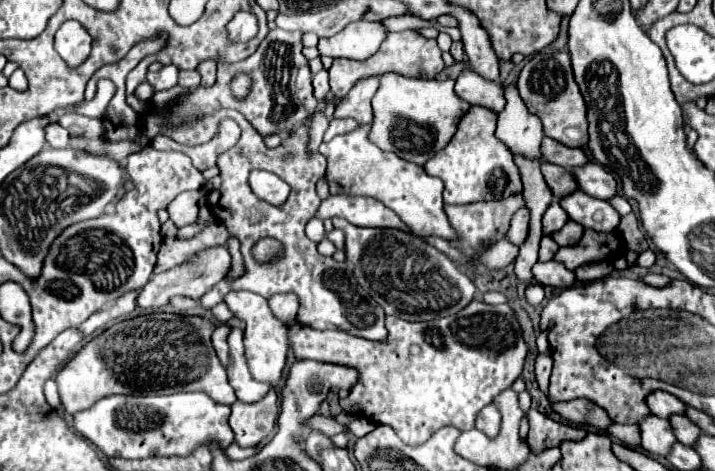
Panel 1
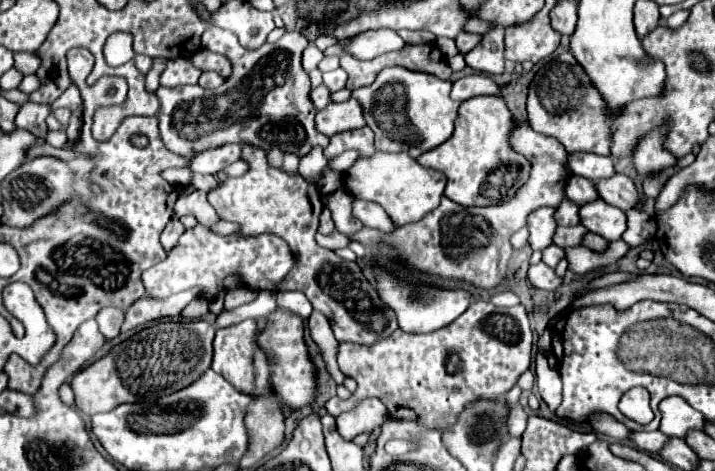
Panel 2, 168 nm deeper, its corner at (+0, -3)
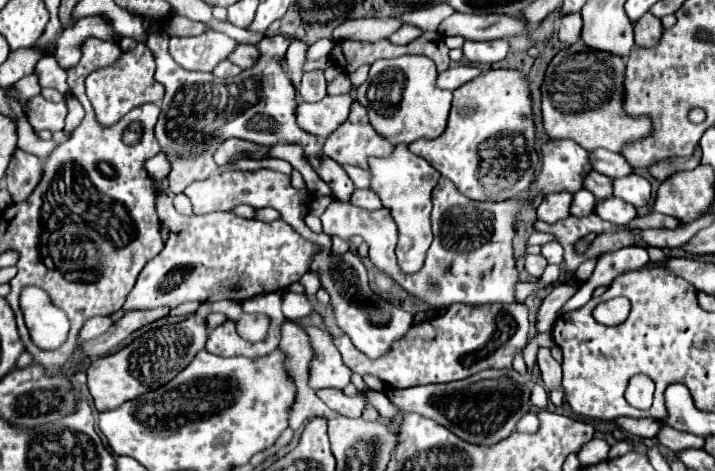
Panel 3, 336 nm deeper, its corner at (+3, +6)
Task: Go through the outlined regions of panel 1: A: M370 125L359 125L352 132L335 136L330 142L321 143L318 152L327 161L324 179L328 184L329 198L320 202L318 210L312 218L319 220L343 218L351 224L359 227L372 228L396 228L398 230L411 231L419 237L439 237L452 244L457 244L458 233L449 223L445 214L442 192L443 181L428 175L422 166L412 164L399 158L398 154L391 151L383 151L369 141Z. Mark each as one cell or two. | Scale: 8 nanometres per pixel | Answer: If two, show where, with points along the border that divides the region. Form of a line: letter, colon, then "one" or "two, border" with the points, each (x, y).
A: two, border (330, 195), (342, 193), (374, 197), (386, 205), (410, 230)

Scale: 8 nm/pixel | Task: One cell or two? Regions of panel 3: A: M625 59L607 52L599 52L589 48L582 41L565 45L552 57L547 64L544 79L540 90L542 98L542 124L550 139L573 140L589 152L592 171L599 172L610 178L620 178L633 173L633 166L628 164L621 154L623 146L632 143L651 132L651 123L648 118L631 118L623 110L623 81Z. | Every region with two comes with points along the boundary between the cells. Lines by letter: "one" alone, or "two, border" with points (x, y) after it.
A: two, border (589, 152), (598, 147), (603, 147), (620, 153)

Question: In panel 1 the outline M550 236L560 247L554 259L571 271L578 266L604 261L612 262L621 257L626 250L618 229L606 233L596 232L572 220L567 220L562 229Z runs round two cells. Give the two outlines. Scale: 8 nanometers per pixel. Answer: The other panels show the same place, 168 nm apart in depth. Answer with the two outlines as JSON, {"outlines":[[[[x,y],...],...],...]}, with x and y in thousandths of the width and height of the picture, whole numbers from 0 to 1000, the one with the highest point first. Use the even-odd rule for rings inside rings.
{"outlines":[[[[793,467],[792,478],[786,480],[786,486],[769,497],[771,505],[776,507],[782,524],[801,522],[810,514],[814,503],[817,480],[810,473]]],[[[817,484],[810,514],[801,522],[780,527],[775,550],[790,563],[794,573],[803,575],[808,565],[845,554],[856,556],[869,546],[874,531],[864,486],[842,495]]]]}

